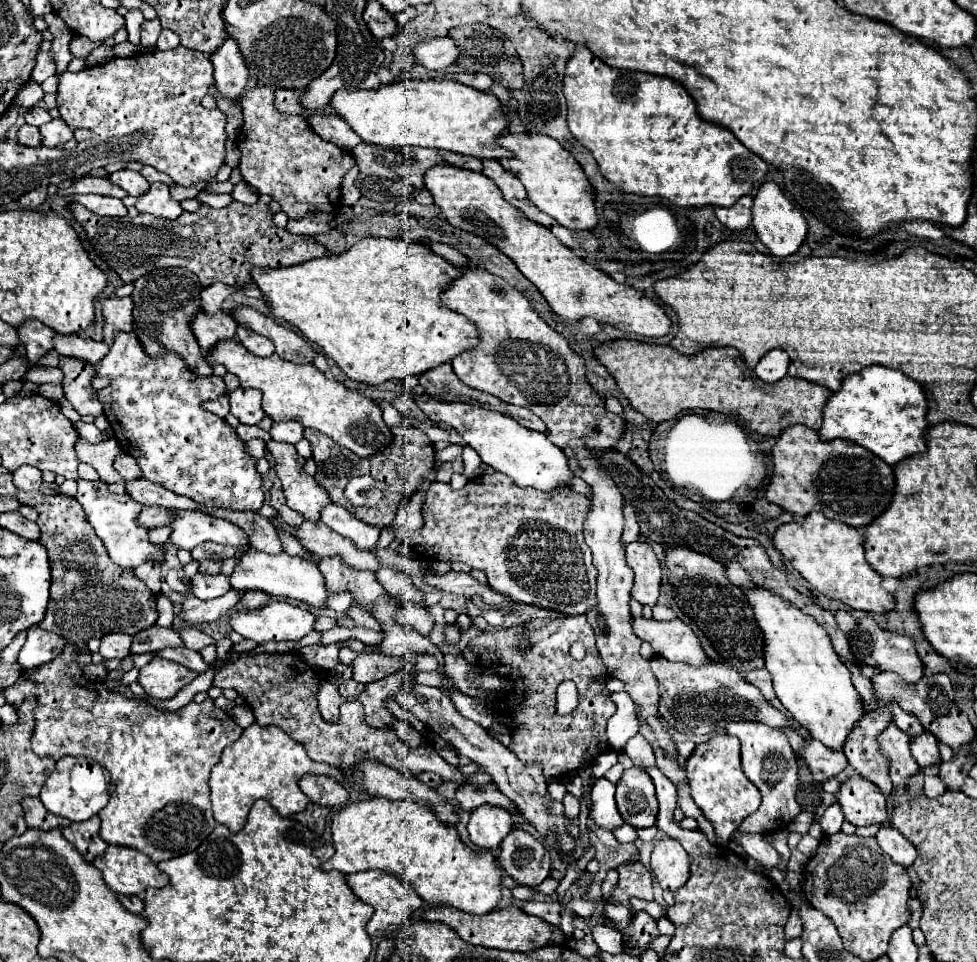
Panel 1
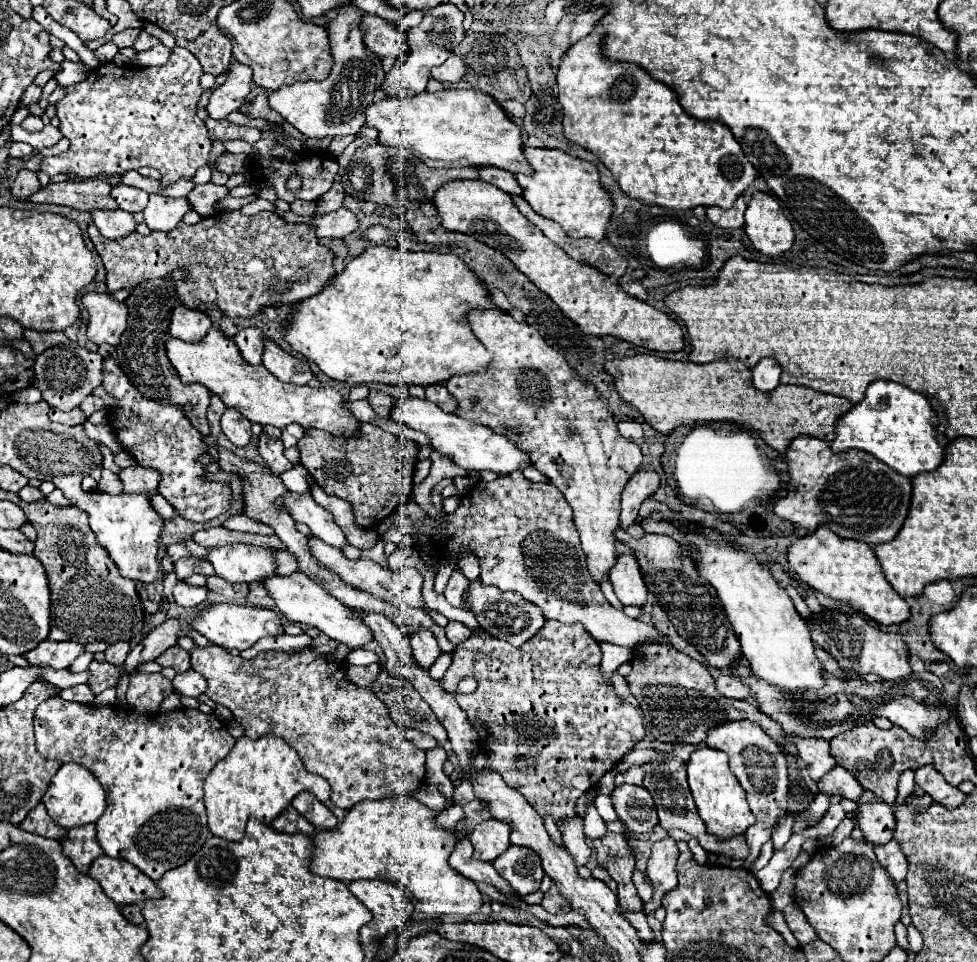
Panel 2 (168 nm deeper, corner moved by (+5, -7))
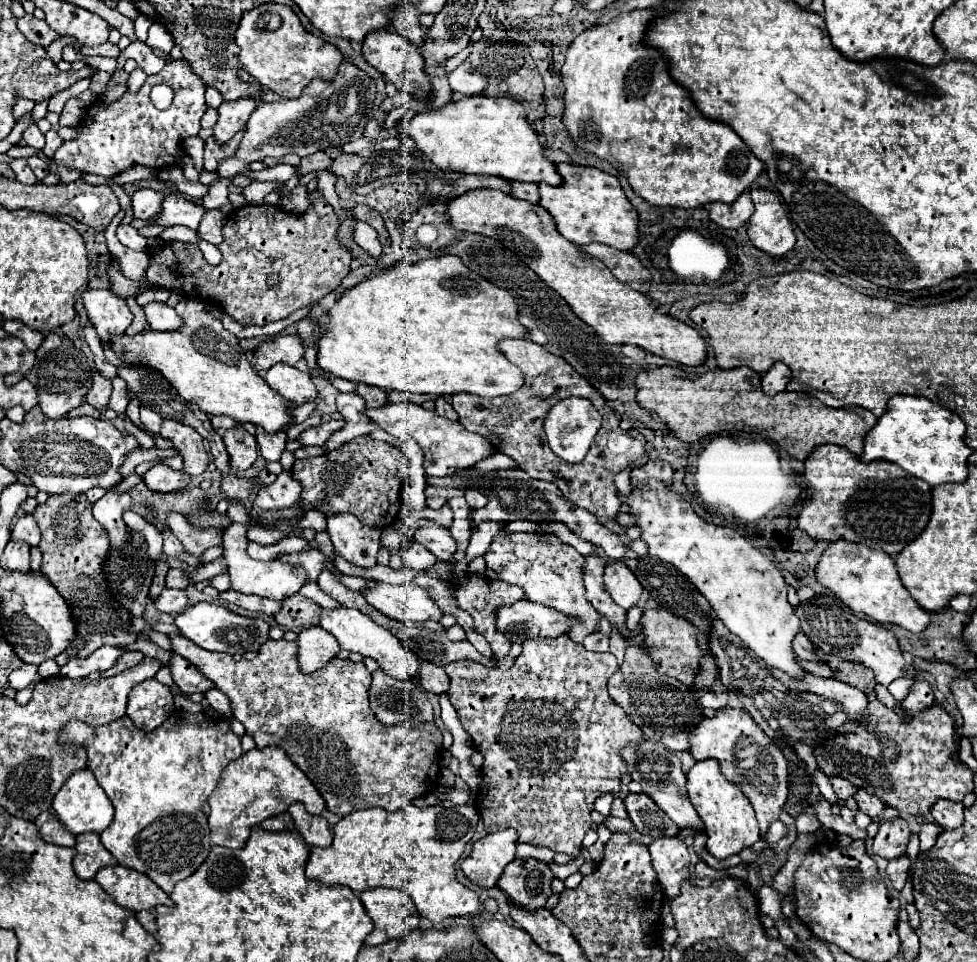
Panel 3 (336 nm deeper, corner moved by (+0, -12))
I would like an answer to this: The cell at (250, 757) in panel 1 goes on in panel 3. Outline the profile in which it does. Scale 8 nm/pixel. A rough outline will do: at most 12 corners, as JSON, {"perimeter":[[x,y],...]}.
{"perimeter":[[251,749],[209,795],[211,841],[241,849],[253,825],[325,801],[283,749]]}

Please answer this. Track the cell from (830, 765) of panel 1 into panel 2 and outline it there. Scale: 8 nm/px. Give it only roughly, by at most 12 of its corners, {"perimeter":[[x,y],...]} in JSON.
{"perimeter":[[834,766],[818,782],[818,792],[856,802],[862,786],[846,768]]}

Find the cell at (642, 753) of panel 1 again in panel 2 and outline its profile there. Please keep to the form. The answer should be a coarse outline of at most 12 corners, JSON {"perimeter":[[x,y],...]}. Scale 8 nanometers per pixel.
{"perimeter":[[644,764],[630,766],[624,782],[642,784],[646,776]]}

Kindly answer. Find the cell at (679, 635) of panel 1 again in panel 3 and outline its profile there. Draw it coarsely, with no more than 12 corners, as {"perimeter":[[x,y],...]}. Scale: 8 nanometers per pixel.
{"perimeter":[[501,531],[483,555],[529,601],[599,629],[583,555],[553,533]]}

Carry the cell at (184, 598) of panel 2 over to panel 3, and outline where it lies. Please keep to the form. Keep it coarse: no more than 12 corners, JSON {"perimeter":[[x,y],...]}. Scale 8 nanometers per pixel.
{"perimeter":[[163,589],[153,605],[161,613],[185,611],[181,589]]}

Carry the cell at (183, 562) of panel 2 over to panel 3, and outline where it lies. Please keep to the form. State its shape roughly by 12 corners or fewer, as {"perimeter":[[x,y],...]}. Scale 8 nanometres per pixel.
{"perimeter":[[169,569],[165,587],[185,589],[189,579],[181,569]]}

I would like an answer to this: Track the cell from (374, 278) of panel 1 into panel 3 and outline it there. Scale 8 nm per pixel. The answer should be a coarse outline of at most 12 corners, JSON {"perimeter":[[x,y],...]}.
{"perimeter":[[455,255],[397,263],[329,311],[317,365],[493,399],[523,385],[507,289]]}

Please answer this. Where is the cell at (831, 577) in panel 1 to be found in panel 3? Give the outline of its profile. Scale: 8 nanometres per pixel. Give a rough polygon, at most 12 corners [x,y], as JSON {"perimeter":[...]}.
{"perimeter":[[839,539],[815,573],[851,611],[921,633],[931,615],[883,551]]}

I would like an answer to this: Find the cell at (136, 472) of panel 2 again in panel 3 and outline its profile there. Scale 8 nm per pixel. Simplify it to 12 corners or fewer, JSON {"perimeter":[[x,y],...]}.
{"perimeter":[[155,465],[143,475],[151,491],[181,491],[191,475],[167,465]]}

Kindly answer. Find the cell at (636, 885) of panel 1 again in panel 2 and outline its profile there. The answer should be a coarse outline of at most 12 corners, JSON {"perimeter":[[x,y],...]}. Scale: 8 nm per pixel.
{"perimeter":[[636,870],[632,882],[642,902],[652,898],[650,880]]}

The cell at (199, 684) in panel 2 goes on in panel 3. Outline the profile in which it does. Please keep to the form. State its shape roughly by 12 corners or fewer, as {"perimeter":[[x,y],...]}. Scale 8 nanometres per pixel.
{"perimeter":[[219,689],[205,693],[215,711],[223,713],[229,721],[233,719],[231,701]]}

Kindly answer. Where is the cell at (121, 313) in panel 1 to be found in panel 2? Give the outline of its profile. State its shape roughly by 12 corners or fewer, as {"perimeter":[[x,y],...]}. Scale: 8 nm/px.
{"perimeter":[[88,292],[88,340],[118,346],[126,304]]}

